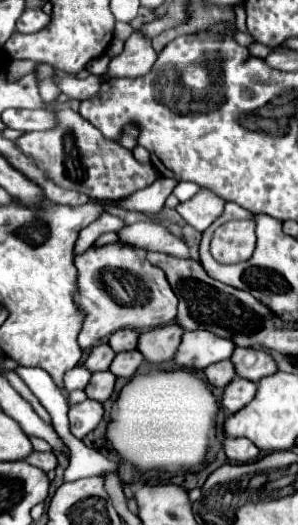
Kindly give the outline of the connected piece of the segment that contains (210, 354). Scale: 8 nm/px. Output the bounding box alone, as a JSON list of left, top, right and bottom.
[175,330,237,370]

